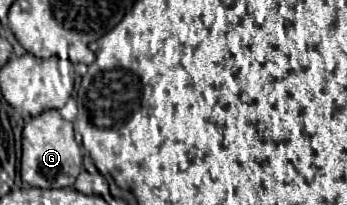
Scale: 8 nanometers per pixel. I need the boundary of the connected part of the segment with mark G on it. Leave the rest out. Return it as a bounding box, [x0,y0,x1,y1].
[20,109,82,189]

